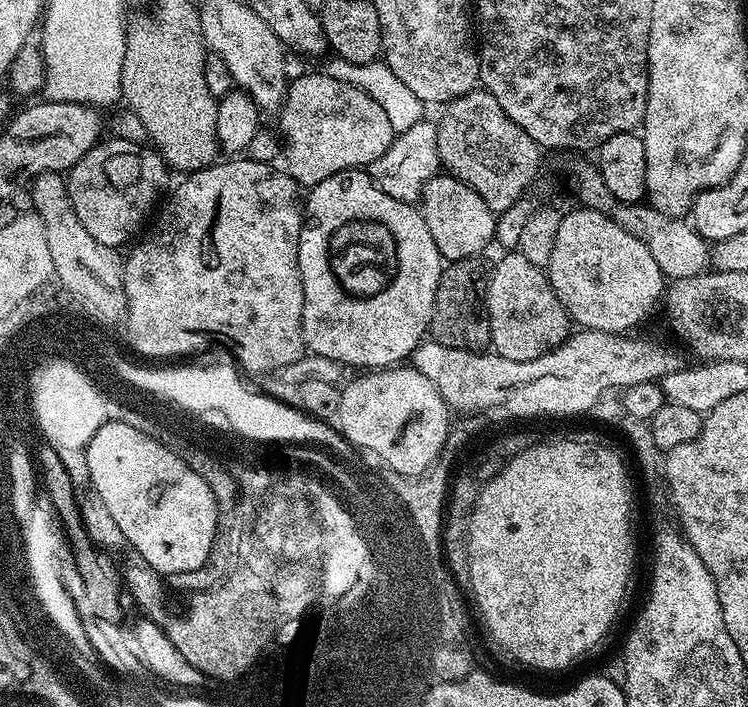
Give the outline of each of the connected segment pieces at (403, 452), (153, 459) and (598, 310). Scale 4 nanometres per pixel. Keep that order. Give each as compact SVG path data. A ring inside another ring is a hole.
M389 366L353 376L356 377L348 385L340 388L339 431L356 448L365 450L373 457L381 460L388 456L390 464L396 464L400 472L420 472L420 468L436 456L436 448L440 448L444 435L444 399L442 394L438 394L434 382L411 366Z
M120 421L104 424L88 438L88 462L94 496L118 522L128 545L138 550L154 571L171 578L175 572L196 572L207 562L216 536L216 496L205 477L195 473L166 445Z
M576 206L573 212L565 211L560 217L558 234L554 234L554 254L550 254L547 266L548 280L552 283L556 297L568 311L569 317L576 320L581 329L602 330L603 332L631 333L656 307L661 307L666 296L666 277L654 262L650 250L634 238L634 234L626 234L618 222L614 222L606 214L593 208Z

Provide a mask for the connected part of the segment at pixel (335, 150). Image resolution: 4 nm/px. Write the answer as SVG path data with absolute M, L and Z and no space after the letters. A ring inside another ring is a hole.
M324 70L305 71L304 75L289 83L278 119L282 160L288 163L288 175L301 186L326 182L330 174L338 174L342 170L367 169L369 164L390 150L398 135L386 119L382 106L378 106L370 94L358 90L358 86L350 82L330 78Z

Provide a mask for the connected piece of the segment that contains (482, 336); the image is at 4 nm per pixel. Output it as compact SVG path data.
M480 256L453 260L441 271L432 311L431 339L451 348L468 348L472 352L487 349L491 345L492 331L484 306L489 269L486 264L484 268L482 261Z

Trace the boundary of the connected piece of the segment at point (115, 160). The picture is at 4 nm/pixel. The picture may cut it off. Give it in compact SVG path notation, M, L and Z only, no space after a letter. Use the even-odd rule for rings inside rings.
M101 139L71 168L66 183L70 202L74 202L74 214L78 214L78 222L82 222L86 231L101 244L120 248L124 243L127 245L153 215L161 199L160 191L169 187L170 169L160 153L151 146L109 139Z

